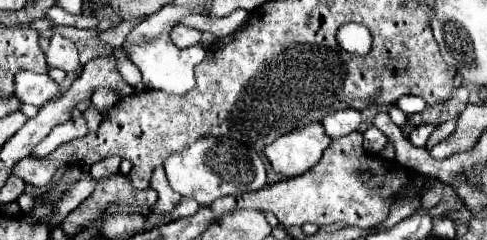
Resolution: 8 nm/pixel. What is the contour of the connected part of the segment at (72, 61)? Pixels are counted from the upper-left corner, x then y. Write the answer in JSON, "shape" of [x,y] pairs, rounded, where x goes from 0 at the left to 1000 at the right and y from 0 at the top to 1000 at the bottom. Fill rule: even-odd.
{"shape":[[[117,138],[105,154],[105,188],[92,221],[92,246],[97,246],[97,271],[121,279],[133,304],[162,304],[166,296],[166,263],[162,263],[154,179],[146,179],[142,163],[133,163]]]}

